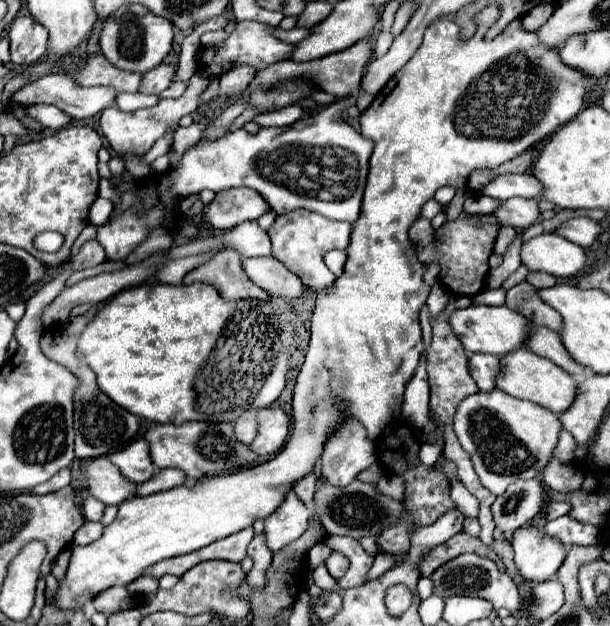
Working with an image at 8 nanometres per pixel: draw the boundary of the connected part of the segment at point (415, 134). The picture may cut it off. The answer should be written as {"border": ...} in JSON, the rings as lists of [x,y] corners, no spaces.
{"border":[[[453,16],[435,20],[425,30],[423,44],[413,58],[383,86],[373,104],[361,114],[361,134],[375,142],[363,206],[357,222],[353,222],[343,274],[317,294],[309,350],[293,390],[291,438],[273,460],[263,464],[231,474],[207,476],[197,480],[191,488],[181,484],[167,492],[135,496],[123,502],[117,518],[103,530],[99,540],[71,548],[69,568],[65,580],[59,582],[55,604],[63,610],[81,608],[101,590],[129,584],[159,560],[189,554],[253,526],[259,518],[271,516],[297,480],[317,472],[317,468],[321,470],[325,440],[331,432],[335,434],[345,416],[361,422],[371,442],[387,436],[399,422],[405,386],[413,378],[423,352],[419,310],[427,300],[429,286],[423,280],[425,266],[419,262],[417,250],[409,240],[411,224],[419,218],[423,204],[433,198],[437,188],[445,184],[459,184],[463,188],[471,170],[497,168],[569,122],[583,108],[585,94],[591,86],[591,76],[563,64],[559,52],[547,50],[537,34],[521,30],[519,20],[511,22],[491,42],[485,42],[479,34],[461,42],[459,26],[453,22]]]}

